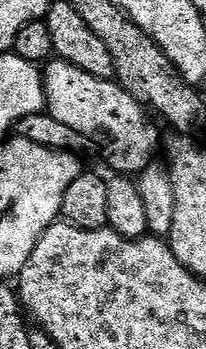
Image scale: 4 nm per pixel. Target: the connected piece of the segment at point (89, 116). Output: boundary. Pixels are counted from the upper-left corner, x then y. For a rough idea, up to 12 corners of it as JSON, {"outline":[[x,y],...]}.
{"outline":[[52,59],[46,112],[115,175],[152,164],[159,133],[118,80]]}

